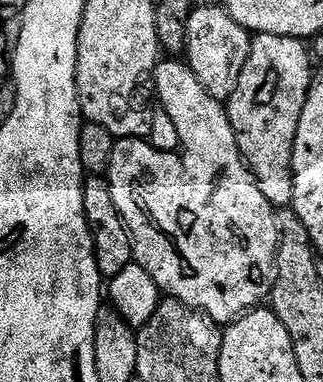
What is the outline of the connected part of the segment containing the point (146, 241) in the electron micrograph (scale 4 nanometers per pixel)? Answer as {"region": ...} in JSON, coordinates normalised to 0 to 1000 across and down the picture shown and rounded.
{"region":[[[492,157],[477,181],[477,230],[551,346],[563,411],[498,401],[452,364],[378,364],[347,395],[334,471],[347,521],[359,521],[359,542],[402,602],[415,683],[471,720],[505,770],[560,788],[585,809],[610,809],[697,856],[734,840],[752,819],[808,801],[820,791],[811,785],[839,775],[854,723],[848,681],[861,665],[861,573],[851,539],[839,537],[749,419],[703,277],[632,230],[585,168],[554,160]]]}

